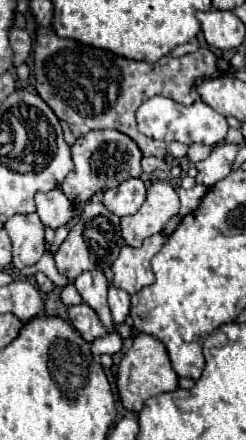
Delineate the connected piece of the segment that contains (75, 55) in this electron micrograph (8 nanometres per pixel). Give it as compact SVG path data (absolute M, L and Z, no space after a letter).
M37 27L35 35L37 35L33 51L33 73L37 79L35 87L41 99L55 111L55 115L69 123L75 137L87 135L93 129L117 129L129 135L139 145L145 157L153 155L157 159L163 159L165 155L171 153L175 159L181 159L187 155L185 143L153 141L143 133L139 133L135 123L135 111L145 99L153 95L175 97L179 101L189 101L193 105L199 99L195 81L207 75L209 79L221 75L217 67L217 55L211 49L201 47L195 53L183 55L181 59L161 57L155 63L145 63L119 57L105 49L89 47L73 39L61 39L57 37L53 27Z

